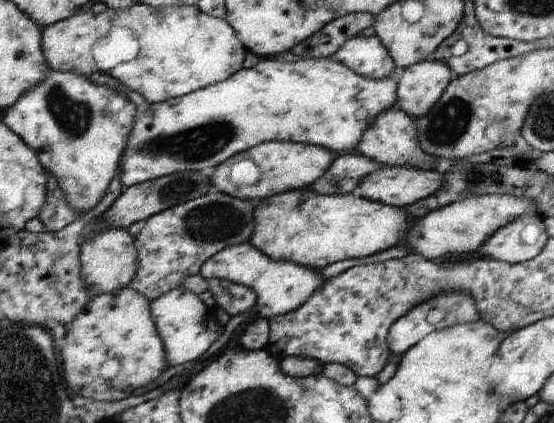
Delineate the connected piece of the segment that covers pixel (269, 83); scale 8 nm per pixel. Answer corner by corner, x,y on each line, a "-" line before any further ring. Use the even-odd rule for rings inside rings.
273,57
270,58
260,58
258,64
250,69
242,69
229,76
226,80
220,81
208,88
200,88
194,92
190,92
184,96
175,97
170,100
149,103
146,110
137,110
134,114
134,126
130,128
128,132
128,138
126,138
126,148
125,152
122,152
122,158
120,158
119,169
122,170
120,174
120,182
125,189
134,186
135,184
142,184
143,182
154,180
157,178
162,178
163,176
168,176
169,174
174,174
177,172
184,171
204,171
208,168
213,168
218,166
218,164
223,164
225,160
228,160
231,156
238,154
239,152
244,152
257,144
270,141
284,141
293,142
300,144
311,144
314,146
320,146
320,148
326,148
330,152
335,152
337,155
342,153
354,153
360,144
360,138
362,138
362,133
374,120
380,112
384,110
390,110
394,108
396,104
396,91
397,91
397,75
398,71
391,76
386,76
384,80
370,80
369,78
364,78
364,76
358,76
354,74
350,68
336,62
335,60
328,58
305,58
300,59
297,62
285,62
282,60
276,60
-
360,108
364,108
368,112
368,116
365,120
357,120
355,112

